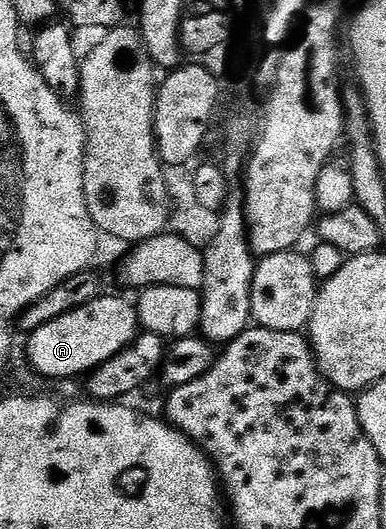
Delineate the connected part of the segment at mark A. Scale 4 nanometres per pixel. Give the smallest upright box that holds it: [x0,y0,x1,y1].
[27,295,138,379]

